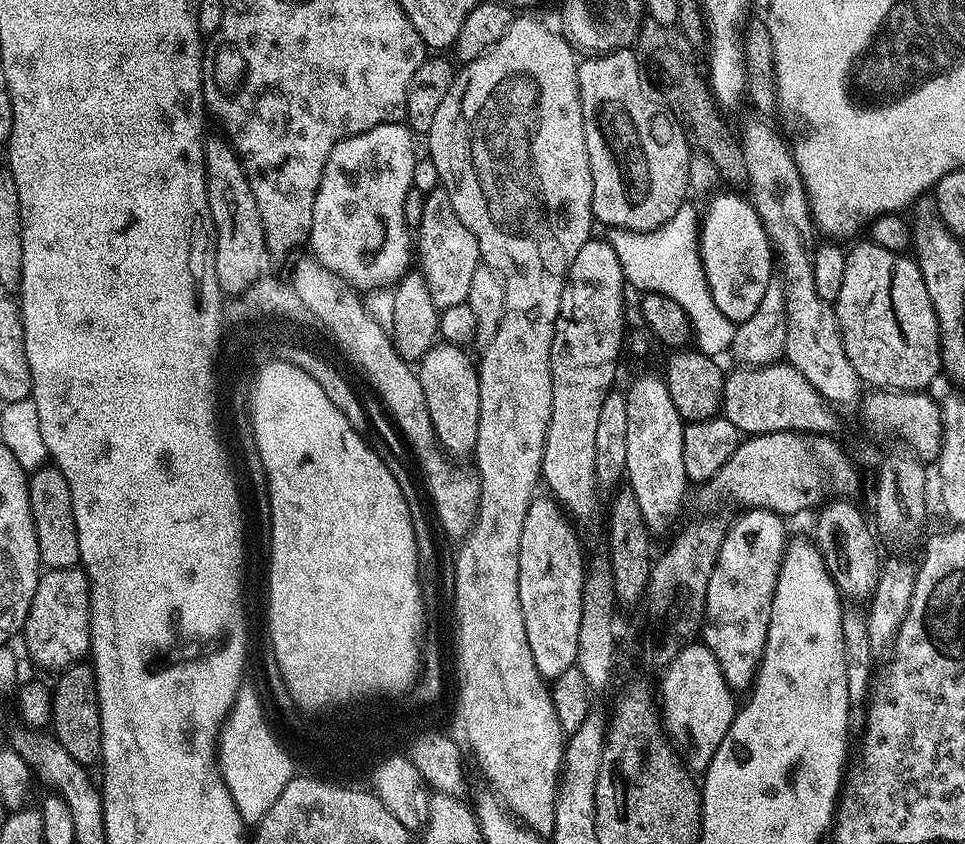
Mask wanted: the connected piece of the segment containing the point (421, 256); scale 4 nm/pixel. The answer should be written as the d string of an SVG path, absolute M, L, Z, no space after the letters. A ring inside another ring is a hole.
M443 186L425 195L418 235L418 266L430 286L434 306L441 309L465 303L470 294L474 270L482 266L482 261L474 234L470 234L462 218L454 214L454 202L450 202L450 194Z

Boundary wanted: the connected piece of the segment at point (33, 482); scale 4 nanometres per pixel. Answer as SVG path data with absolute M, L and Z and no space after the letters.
M45 466L36 469L28 476L28 493L41 565L48 570L77 567L80 562L78 530L74 522L74 502L70 498L70 482L66 482L62 470L54 466Z

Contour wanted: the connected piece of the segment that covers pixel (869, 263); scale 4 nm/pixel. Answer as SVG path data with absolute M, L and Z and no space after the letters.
M871 242L856 244L853 248L847 249L846 274L842 278L842 290L834 301L838 326L842 334L842 342L846 350L846 358L850 358L850 366L854 366L856 373L860 375L865 385L873 384L871 387L876 390L887 390L889 392L923 392L931 389L935 382L936 375L941 375L942 365L940 363L940 330L938 318L934 314L934 306L930 302L930 294L926 294L926 282L922 282L922 274L918 270L915 259L911 255L882 250L882 246Z

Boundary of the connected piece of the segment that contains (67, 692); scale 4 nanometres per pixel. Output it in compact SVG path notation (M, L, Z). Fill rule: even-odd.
M81 662L63 669L56 680L52 694L51 735L60 743L62 750L70 754L80 764L92 766L100 760L102 750L102 718L100 717L100 699L96 685L96 672L91 663Z

